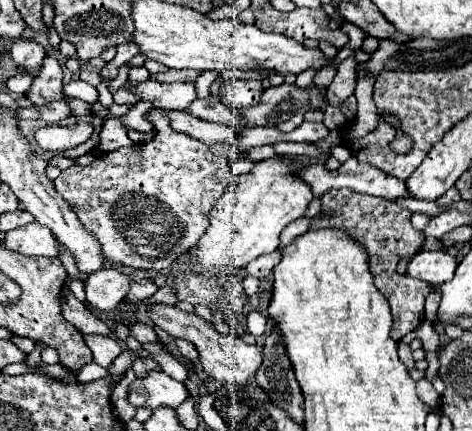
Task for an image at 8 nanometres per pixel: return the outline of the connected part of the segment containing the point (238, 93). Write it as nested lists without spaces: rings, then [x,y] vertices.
[[[226,81],[220,87],[220,101],[230,109],[246,109],[260,103],[262,97],[260,81]]]

